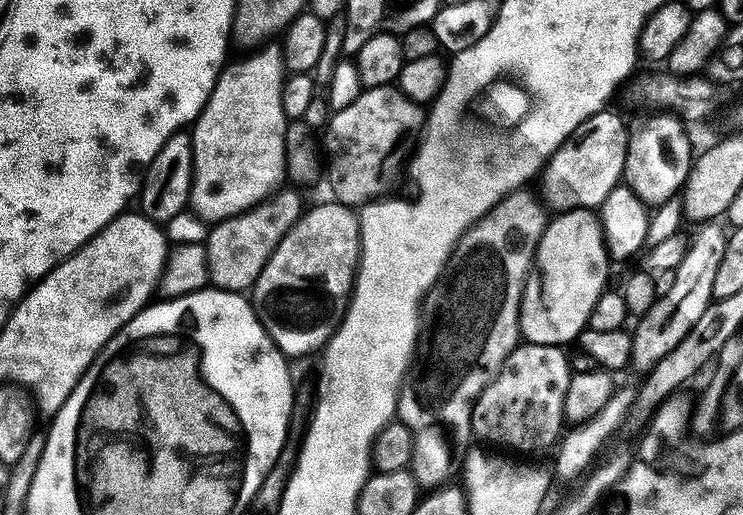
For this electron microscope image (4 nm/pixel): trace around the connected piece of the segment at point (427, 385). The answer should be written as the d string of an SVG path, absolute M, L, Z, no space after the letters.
M528 190L511 192L506 198L502 198L497 204L486 213L477 224L472 224L464 232L464 236L456 243L456 248L452 252L452 257L448 259L448 263L444 266L444 273L432 283L432 288L426 295L420 305L420 334L416 337L416 351L412 357L412 362L408 366L408 375L404 377L404 382L400 386L400 397L396 399L396 411L398 413L399 423L407 426L412 431L412 463L410 471L413 478L416 479L417 485L421 489L439 490L449 483L448 480L452 475L457 475L458 469L461 467L462 461L466 455L466 451L473 443L472 434L472 405L482 394L482 390L486 390L486 386L493 378L500 373L502 366L506 362L506 358L521 343L520 335L520 302L525 299L524 283L528 280L528 271L531 273L534 268L536 258L536 247L540 244L540 239L548 226L549 217L544 216L546 208L543 203L538 202L537 197L531 196Z

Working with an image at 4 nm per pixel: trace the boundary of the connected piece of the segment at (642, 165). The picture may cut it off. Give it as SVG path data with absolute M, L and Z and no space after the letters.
M652 114L641 128L633 127L628 138L623 183L634 190L636 197L646 206L659 206L677 199L688 181L694 151L688 141L688 132L676 114Z

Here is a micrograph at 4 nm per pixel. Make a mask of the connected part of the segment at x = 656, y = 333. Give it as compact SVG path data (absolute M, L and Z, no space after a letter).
M700 232L697 236L695 234L689 252L675 268L668 293L665 296L664 293L657 295L654 306L650 306L650 310L646 310L646 314L639 317L635 321L636 328L631 329L631 371L646 374L651 368L658 366L658 362L662 362L662 358L666 358L666 354L670 354L670 350L674 350L674 346L678 346L678 342L682 342L682 338L690 334L690 326L694 326L694 322L702 318L702 314L713 301L714 273L718 271L718 262L722 262L725 243L725 233Z

